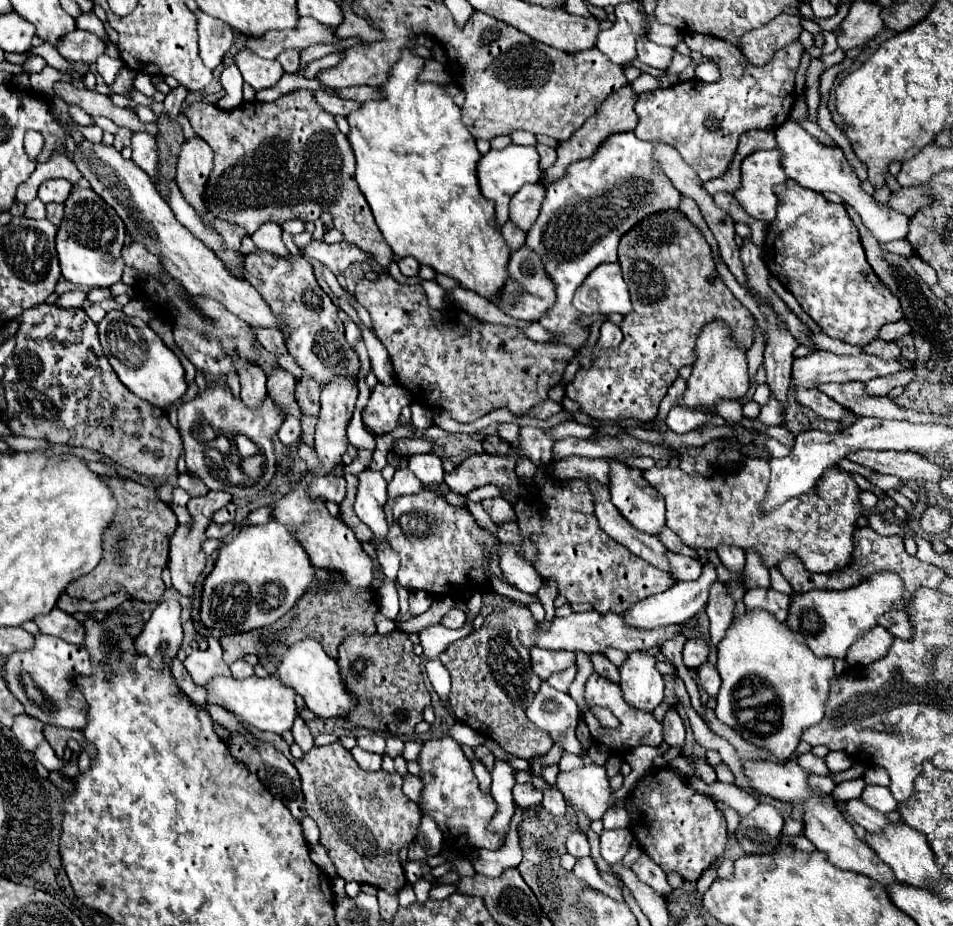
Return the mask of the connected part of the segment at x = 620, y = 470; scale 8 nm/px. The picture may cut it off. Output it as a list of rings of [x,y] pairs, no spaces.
[[[611,462],[611,500],[615,504],[615,508],[621,512],[621,516],[625,516],[625,520],[629,520],[629,524],[633,524],[633,528],[651,534],[651,536],[659,536],[661,528],[665,526],[665,504],[663,504],[663,496],[653,490],[653,486],[649,482],[645,482],[643,474],[639,468],[631,468],[625,466],[621,462]]]

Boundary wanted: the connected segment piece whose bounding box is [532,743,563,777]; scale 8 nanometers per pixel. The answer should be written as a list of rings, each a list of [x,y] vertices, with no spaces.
[[[556,743],[542,758],[537,759],[534,764],[532,771],[535,775],[541,777],[541,768],[551,766],[558,763],[563,754],[563,749],[559,743]]]

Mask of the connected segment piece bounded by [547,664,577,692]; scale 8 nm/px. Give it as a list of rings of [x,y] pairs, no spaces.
[[[573,664],[573,668],[567,668],[565,672],[557,672],[557,674],[553,674],[547,682],[549,682],[553,688],[557,688],[557,690],[567,692],[569,684],[571,684],[571,682],[573,682],[573,678],[575,678],[575,672],[577,672],[577,666]]]

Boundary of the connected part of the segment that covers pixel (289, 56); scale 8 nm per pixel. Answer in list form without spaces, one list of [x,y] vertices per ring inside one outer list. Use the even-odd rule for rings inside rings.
[[[285,50],[281,58],[277,58],[285,72],[297,72],[299,70],[299,54],[295,50]]]

